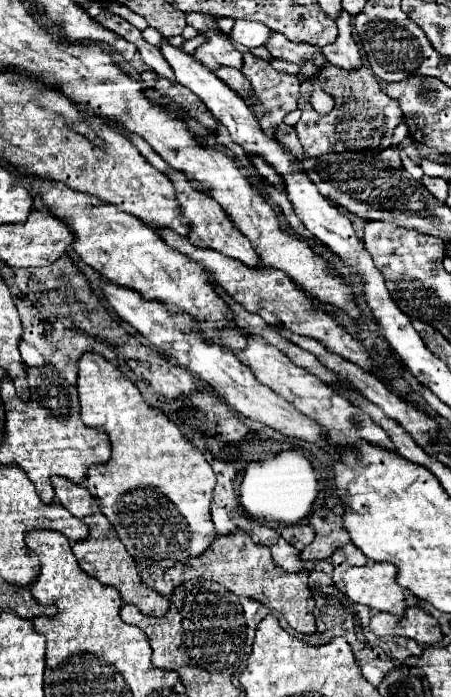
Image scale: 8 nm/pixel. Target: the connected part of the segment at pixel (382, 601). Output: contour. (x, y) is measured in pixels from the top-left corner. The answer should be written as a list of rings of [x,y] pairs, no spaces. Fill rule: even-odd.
[[[341,551],[333,553],[333,585],[345,593],[351,601],[359,605],[367,605],[375,611],[387,611],[393,615],[403,615],[405,613],[405,589],[397,583],[397,569],[391,563],[367,563],[365,567],[353,567],[347,563],[345,555]]]

